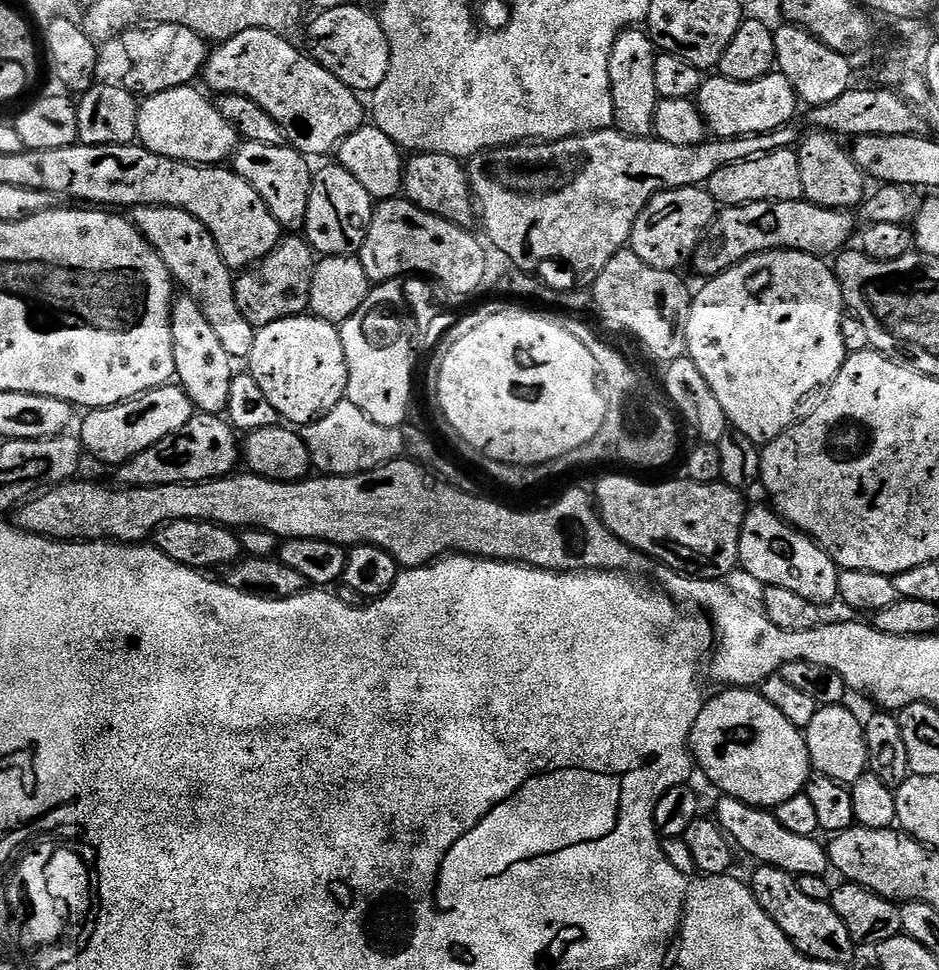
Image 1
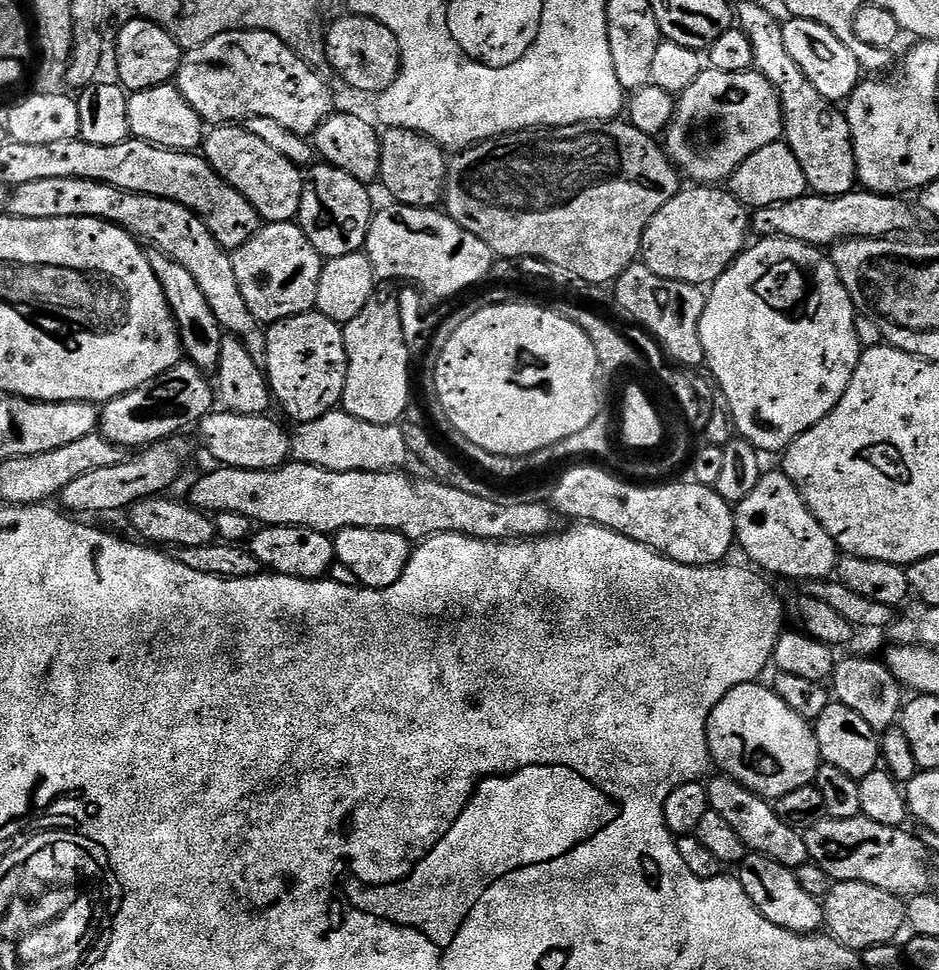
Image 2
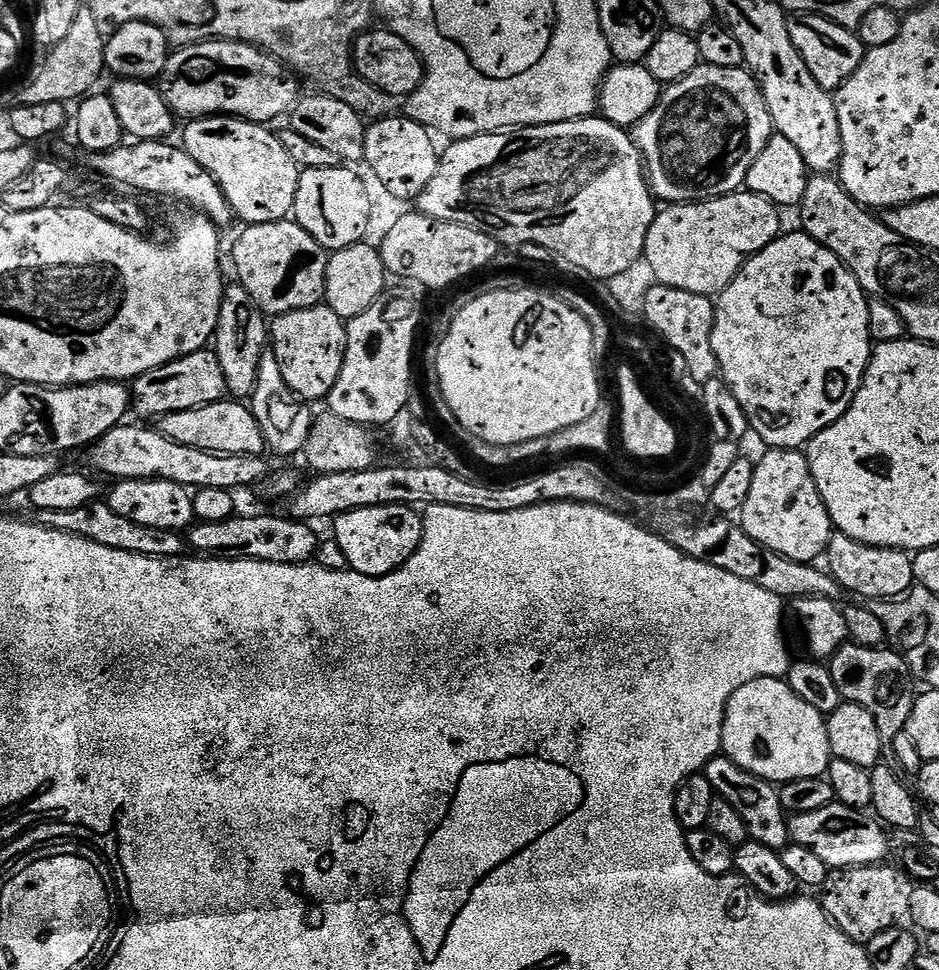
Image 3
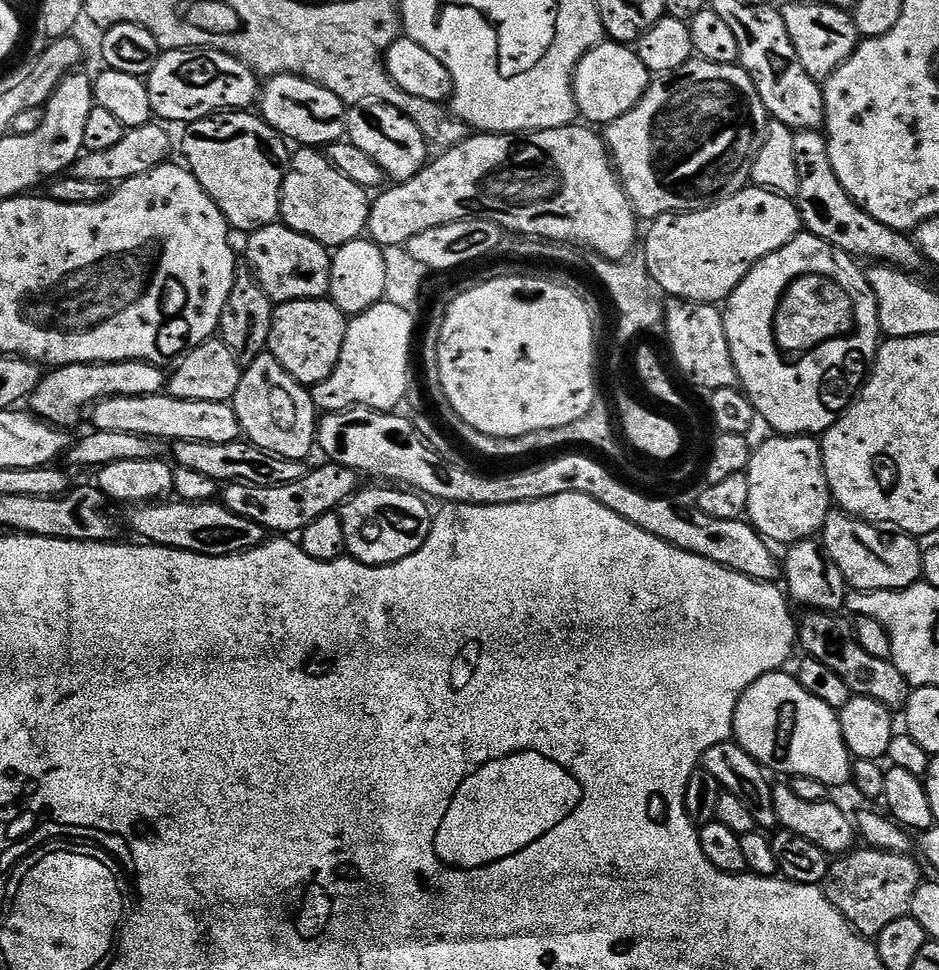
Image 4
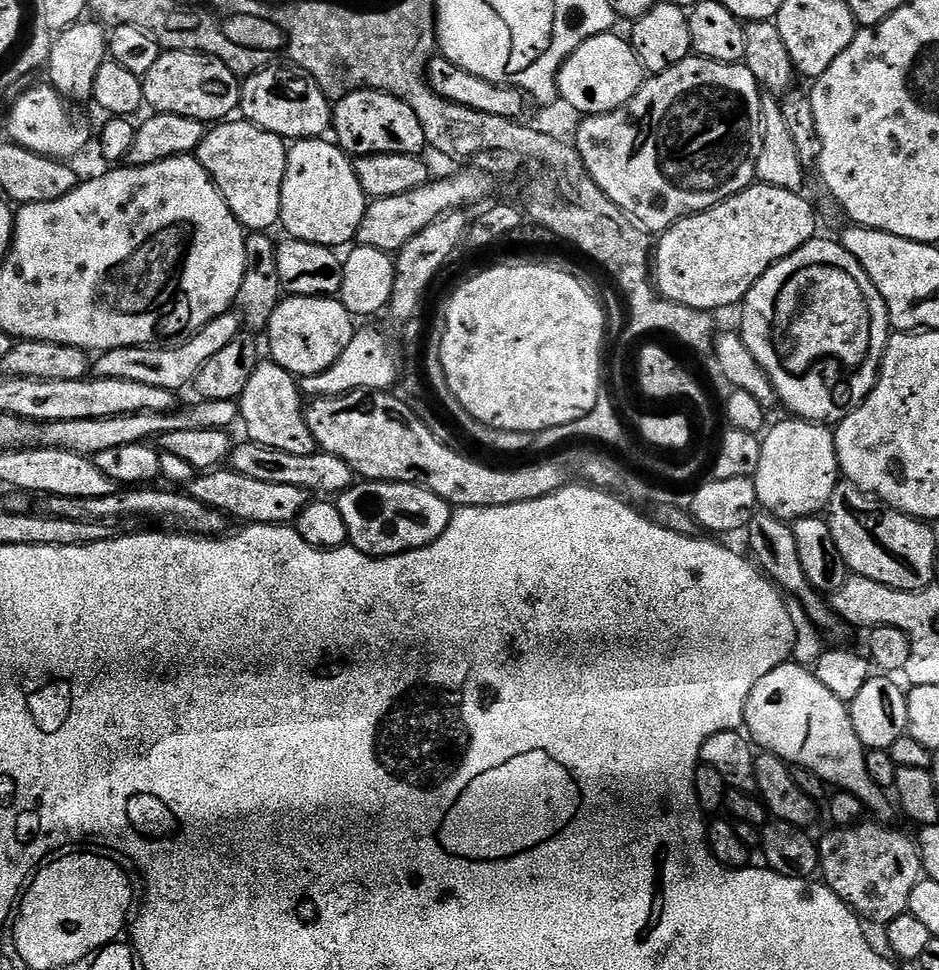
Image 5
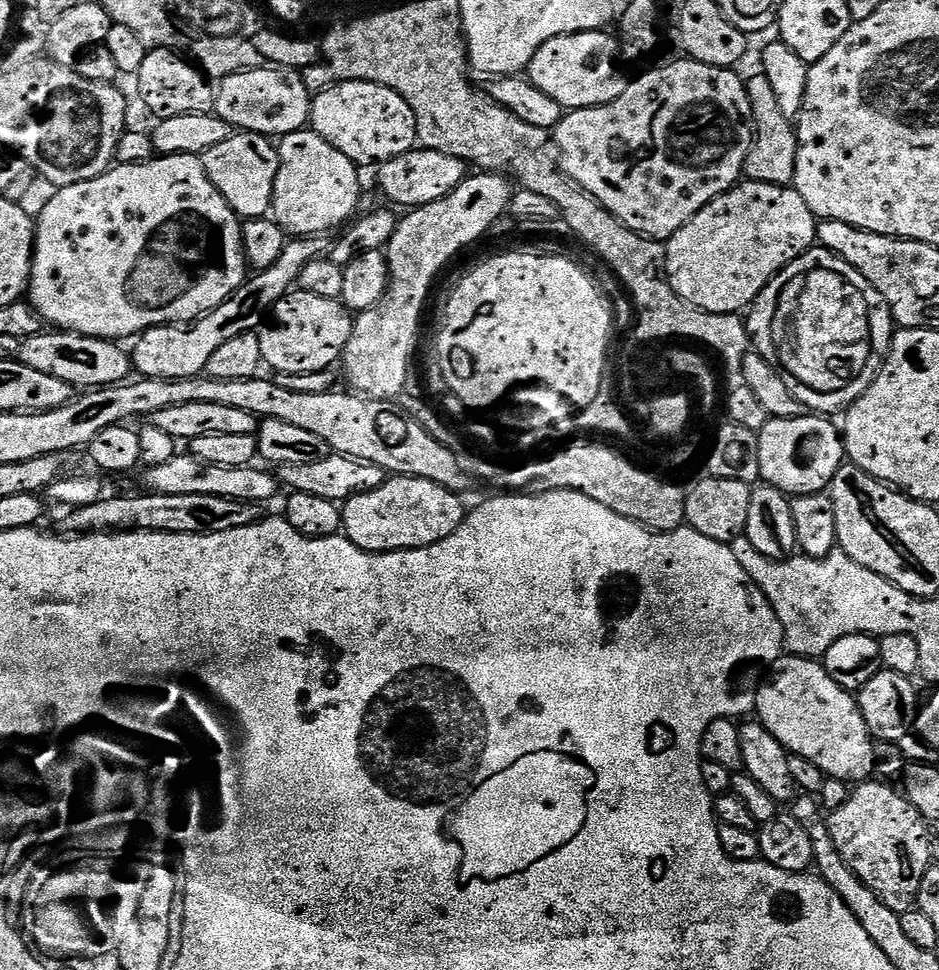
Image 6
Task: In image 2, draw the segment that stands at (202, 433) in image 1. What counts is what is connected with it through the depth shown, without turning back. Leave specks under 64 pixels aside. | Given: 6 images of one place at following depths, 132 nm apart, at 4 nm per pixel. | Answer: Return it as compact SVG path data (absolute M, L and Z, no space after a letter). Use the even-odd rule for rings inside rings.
M177 434L160 440L141 451L133 458L125 458L118 466L102 466L102 470L90 470L90 474L82 474L82 478L74 478L68 486L61 490L58 504L65 513L76 512L120 512L132 507L138 500L147 496L158 496L167 493L168 487L180 476L180 467L192 456L192 448L188 445L187 435Z

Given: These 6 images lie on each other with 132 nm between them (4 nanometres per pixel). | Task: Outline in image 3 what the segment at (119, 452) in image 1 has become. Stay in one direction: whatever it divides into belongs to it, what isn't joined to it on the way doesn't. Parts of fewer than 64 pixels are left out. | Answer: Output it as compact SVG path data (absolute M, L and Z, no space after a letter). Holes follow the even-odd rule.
M205 350L178 358L166 366L158 366L131 381L131 411L141 416L144 422L159 421L166 414L178 414L182 410L194 410L210 406L228 396L226 374L222 374L222 362L218 362L215 351Z

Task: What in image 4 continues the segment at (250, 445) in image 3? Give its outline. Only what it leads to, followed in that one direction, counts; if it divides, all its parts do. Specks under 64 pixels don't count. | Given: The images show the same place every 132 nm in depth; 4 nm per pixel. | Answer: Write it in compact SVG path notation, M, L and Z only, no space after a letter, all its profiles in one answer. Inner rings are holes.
M167 394L159 396L109 396L90 409L91 427L95 431L110 430L114 434L138 434L161 442L206 442L229 444L240 440L242 431L231 403L190 402Z

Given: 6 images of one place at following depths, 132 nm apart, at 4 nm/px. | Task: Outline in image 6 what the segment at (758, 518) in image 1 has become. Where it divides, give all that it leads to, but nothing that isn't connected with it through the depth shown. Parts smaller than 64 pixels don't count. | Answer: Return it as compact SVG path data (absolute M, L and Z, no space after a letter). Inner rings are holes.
M820 414L798 418L769 418L758 438L758 459L762 465L760 479L776 487L789 498L831 489L834 474L846 462L844 438L839 427Z

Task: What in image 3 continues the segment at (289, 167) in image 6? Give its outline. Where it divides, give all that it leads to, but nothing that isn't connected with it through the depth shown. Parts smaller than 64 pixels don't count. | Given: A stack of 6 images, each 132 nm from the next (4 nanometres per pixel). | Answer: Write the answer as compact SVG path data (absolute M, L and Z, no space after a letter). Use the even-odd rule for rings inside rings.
M348 166L338 168L305 168L300 173L294 209L295 223L301 224L329 253L359 244L372 220L372 200L360 176Z

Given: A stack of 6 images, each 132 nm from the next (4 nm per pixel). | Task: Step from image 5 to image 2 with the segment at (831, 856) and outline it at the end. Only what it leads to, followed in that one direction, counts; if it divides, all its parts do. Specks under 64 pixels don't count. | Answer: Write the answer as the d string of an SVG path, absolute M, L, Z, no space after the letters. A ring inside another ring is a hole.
M835 881L830 894L824 897L822 903L824 922L832 939L857 954L863 954L870 946L893 943L897 939L895 936L906 928L907 903L878 886L870 886L870 882Z

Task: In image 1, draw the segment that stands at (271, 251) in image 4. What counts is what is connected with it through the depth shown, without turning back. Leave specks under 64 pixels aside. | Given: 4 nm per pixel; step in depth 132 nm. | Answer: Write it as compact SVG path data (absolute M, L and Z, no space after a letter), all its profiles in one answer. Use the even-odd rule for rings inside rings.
M288 239L277 244L265 260L253 264L235 277L238 310L242 310L242 314L246 314L246 322L257 329L265 328L270 322L278 322L282 318L305 315L309 311L310 286L318 256L307 239Z

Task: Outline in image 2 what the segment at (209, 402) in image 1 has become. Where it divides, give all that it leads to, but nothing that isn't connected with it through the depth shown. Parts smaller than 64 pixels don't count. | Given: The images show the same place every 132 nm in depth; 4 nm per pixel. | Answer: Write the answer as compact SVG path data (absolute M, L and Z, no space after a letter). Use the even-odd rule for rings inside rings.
M149 247L146 255L150 262L150 270L154 270L154 278L158 278L158 286L162 286L162 294L166 294L166 302L172 311L176 329L180 331L180 347L187 363L198 366L206 374L215 373L218 354L222 354L225 333L218 318L210 310L210 302L206 302L206 294L202 294L202 289L198 282L194 282L194 277L180 263L162 254L162 250Z

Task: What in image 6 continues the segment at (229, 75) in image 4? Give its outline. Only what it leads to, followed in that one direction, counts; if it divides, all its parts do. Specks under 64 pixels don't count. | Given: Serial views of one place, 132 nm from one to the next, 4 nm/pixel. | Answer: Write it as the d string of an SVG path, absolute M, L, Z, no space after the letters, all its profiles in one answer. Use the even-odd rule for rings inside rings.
M151 49L146 62L142 62L140 71L135 73L134 80L140 87L140 96L144 99L145 106L160 120L182 114L202 114L215 109L216 88L213 81L191 59L175 50Z

